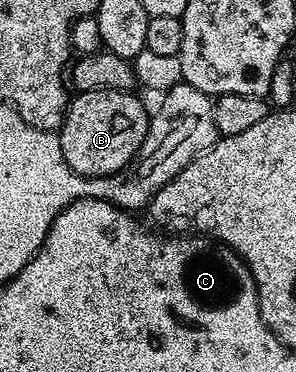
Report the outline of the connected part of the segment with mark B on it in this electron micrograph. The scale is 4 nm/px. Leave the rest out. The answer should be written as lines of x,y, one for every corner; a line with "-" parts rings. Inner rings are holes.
82,91
70,98
65,108
65,120
59,128
63,157
75,173
83,176
113,175
128,167
137,155
137,150
149,132
150,112
136,99
136,94
127,91

